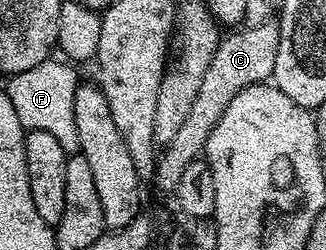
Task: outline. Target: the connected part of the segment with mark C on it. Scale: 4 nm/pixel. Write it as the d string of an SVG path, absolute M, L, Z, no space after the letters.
M267 20L257 26L245 25L243 28L233 29L225 33L220 39L218 48L214 52L214 60L210 60L210 68L202 76L202 88L198 88L198 96L194 96L194 104L190 104L190 116L186 116L182 128L178 128L178 133L170 144L159 151L156 160L155 185L160 185L160 190L168 196L175 195L178 188L178 180L182 178L182 172L190 168L204 153L204 146L210 138L210 132L214 132L214 124L222 120L222 112L226 112L226 104L242 92L242 88L247 86L258 86L267 83L274 72L274 60L278 60L278 40L280 39L280 28L275 21Z

